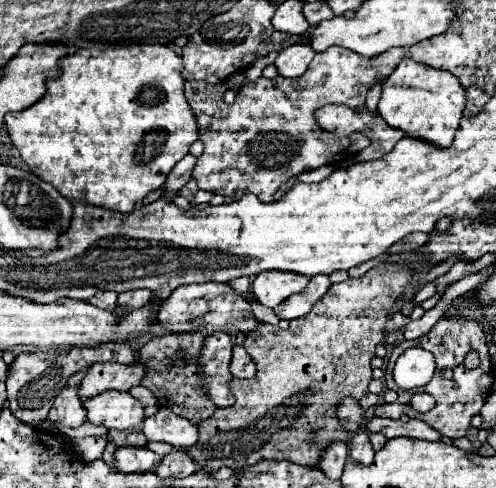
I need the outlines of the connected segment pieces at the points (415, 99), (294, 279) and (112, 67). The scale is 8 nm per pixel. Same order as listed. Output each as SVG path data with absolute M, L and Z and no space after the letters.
M403 59L393 75L383 83L379 115L387 121L389 127L405 131L407 137L425 139L425 143L429 141L431 145L445 149L449 143L453 143L453 135L465 109L465 99L465 89L449 71L437 71L413 59Z
M265 271L255 277L251 289L255 293L255 299L265 307L277 307L283 303L289 295L301 293L305 285L309 283L307 277L301 277L297 273L283 273L283 271Z
M132 43L120 48L103 50L79 49L71 55L65 55L63 61L59 63L59 67L61 67L61 75L55 77L55 79L47 79L47 93L35 105L31 105L31 107L27 107L25 111L19 111L19 113L7 113L5 115L5 125L7 125L9 137L11 137L13 145L19 149L19 153L21 153L23 161L29 165L29 169L37 177L41 177L43 181L51 183L63 197L83 199L83 201L87 201L91 205L97 205L97 207L103 207L103 209L131 213L133 207L137 205L137 201L143 201L147 193L163 187L169 171L175 167L177 161L181 161L189 153L189 147L199 139L199 129L197 129L195 117L193 117L193 113L189 109L189 103L183 95L183 83L185 83L185 79L181 75L183 61L167 45Z

